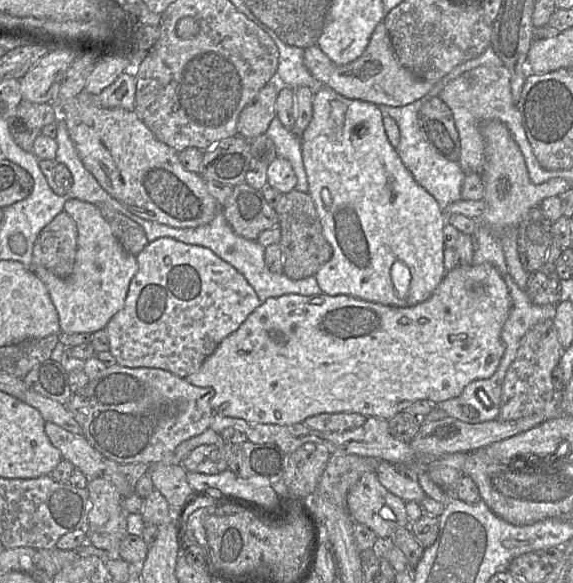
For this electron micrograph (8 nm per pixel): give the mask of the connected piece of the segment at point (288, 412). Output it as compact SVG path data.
M489 263L455 267L447 271L429 299L410 307L386 306L348 295L286 294L268 298L246 318L235 332L221 341L197 372L187 376L185 380L194 386L209 387L215 391L215 395L210 400L210 406L215 414L243 419L250 423L294 425L321 413L359 413L367 417L389 420L399 412L406 410L415 401L428 400L431 403L440 403L457 398L470 382L491 377L504 353L501 332L509 317L511 306L512 300L503 276Z

